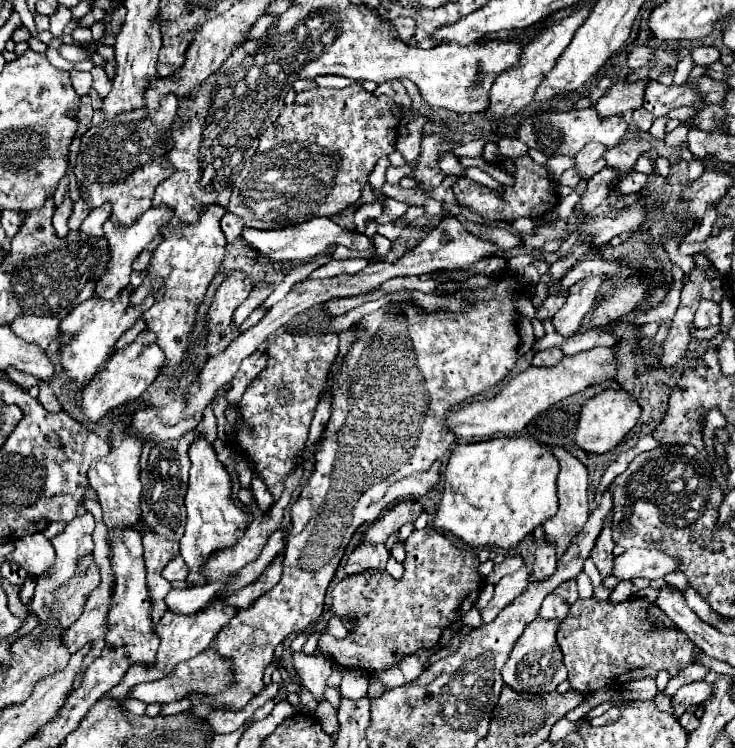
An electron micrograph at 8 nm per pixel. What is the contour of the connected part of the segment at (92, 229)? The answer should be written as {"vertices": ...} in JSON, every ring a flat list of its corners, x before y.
{"vertices":[[104,205,104,207,98,207,98,209,92,209,90,215,86,217,86,221,82,223,80,231,90,235,90,237,102,237,104,231,102,231,102,225,104,221,110,217,110,207]]}

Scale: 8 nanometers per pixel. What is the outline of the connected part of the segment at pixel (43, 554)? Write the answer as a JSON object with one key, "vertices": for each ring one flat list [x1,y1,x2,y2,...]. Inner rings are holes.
{"vertices":[[42,533,16,539,14,547,16,549,12,551,12,559,32,577,44,575,54,565,54,547]]}

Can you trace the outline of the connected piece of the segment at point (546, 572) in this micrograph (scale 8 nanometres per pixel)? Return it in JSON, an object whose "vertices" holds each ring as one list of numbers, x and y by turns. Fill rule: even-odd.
{"vertices":[[538,539,536,549,536,561,532,565,532,581,540,583,544,579,550,579,556,573,556,551,544,543,544,539]]}

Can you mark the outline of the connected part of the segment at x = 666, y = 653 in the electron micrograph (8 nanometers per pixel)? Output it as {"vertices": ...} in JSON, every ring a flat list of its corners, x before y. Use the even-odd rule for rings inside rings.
{"vertices":[[578,599,572,603,570,613,558,625,558,645,564,653,568,667,568,681,572,689,580,693,592,693,598,689,618,689,630,679,656,677,660,669,668,669,670,675,678,673,678,667,686,667,694,661,698,649,670,621,654,603,644,599,632,599,622,603]]}

